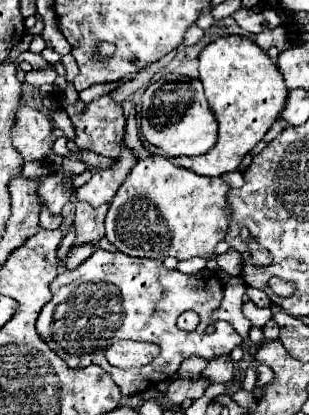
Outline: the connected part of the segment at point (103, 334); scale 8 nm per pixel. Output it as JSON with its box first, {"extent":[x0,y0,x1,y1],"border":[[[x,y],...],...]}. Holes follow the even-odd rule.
{"extent":[37,250,243,396],"border":[[[97,250],[75,270],[63,270],[51,282],[51,294],[51,302],[43,306],[37,320],[41,338],[73,368],[85,368],[89,364],[105,368],[125,396],[145,392],[153,384],[169,380],[189,356],[197,354],[211,360],[213,356],[229,354],[243,342],[229,322],[217,320],[213,324],[211,320],[213,310],[219,308],[223,298],[223,284],[209,270],[189,276],[179,270],[167,270],[161,260]],[[185,310],[193,310],[201,318],[193,332],[177,328],[177,316]],[[207,326],[213,326],[211,334],[207,332]],[[119,340],[155,342],[161,352],[139,370],[115,368],[107,362],[105,350]]]}

